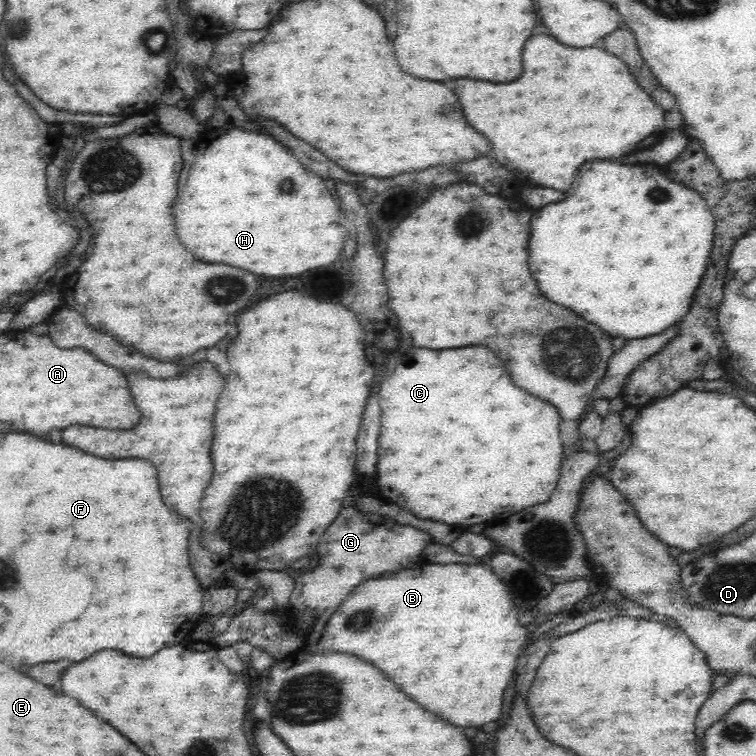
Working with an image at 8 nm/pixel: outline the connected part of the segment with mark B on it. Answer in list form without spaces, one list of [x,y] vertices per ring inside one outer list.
[[[432,564],[424,570],[402,570],[394,578],[358,586],[358,594],[350,594],[331,616],[312,653],[338,651],[360,656],[382,670],[422,708],[452,718],[448,722],[460,728],[482,726],[502,718],[502,694],[512,678],[516,658],[530,637],[526,626],[518,628],[506,622],[513,606],[506,586],[485,564]]]

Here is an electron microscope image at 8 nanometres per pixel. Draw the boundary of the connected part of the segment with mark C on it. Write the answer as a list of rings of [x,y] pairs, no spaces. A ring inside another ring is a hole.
[[[468,346],[458,350],[422,350],[412,348],[402,356],[402,360],[396,364],[394,372],[380,384],[380,408],[382,408],[382,430],[380,430],[380,462],[378,462],[378,490],[384,498],[396,502],[402,508],[412,510],[420,518],[430,518],[446,524],[458,524],[458,526],[472,526],[480,522],[488,522],[498,516],[510,516],[514,512],[520,512],[528,506],[546,502],[556,488],[562,468],[562,440],[560,439],[560,426],[563,421],[556,406],[550,401],[540,400],[526,390],[514,386],[504,372],[504,364],[496,358],[496,354],[490,350],[484,350],[482,346]]]

